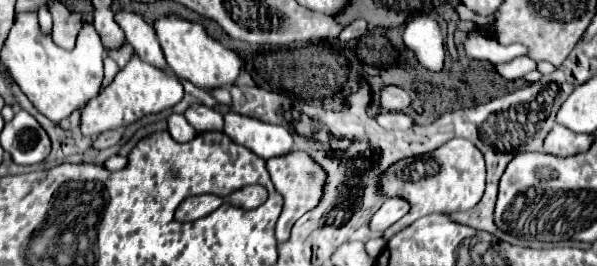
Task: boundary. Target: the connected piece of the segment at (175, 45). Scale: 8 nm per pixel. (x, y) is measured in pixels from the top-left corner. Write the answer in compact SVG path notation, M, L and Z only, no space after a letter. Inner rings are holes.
M165 16L165 18L157 18L155 32L157 32L159 44L163 48L163 54L165 54L165 60L169 64L169 68L179 78L189 80L191 84L195 84L201 90L233 86L237 82L239 72L241 72L239 58L231 50L227 50L225 46L221 46L213 38L209 38L205 34L203 26L181 20L177 16Z

